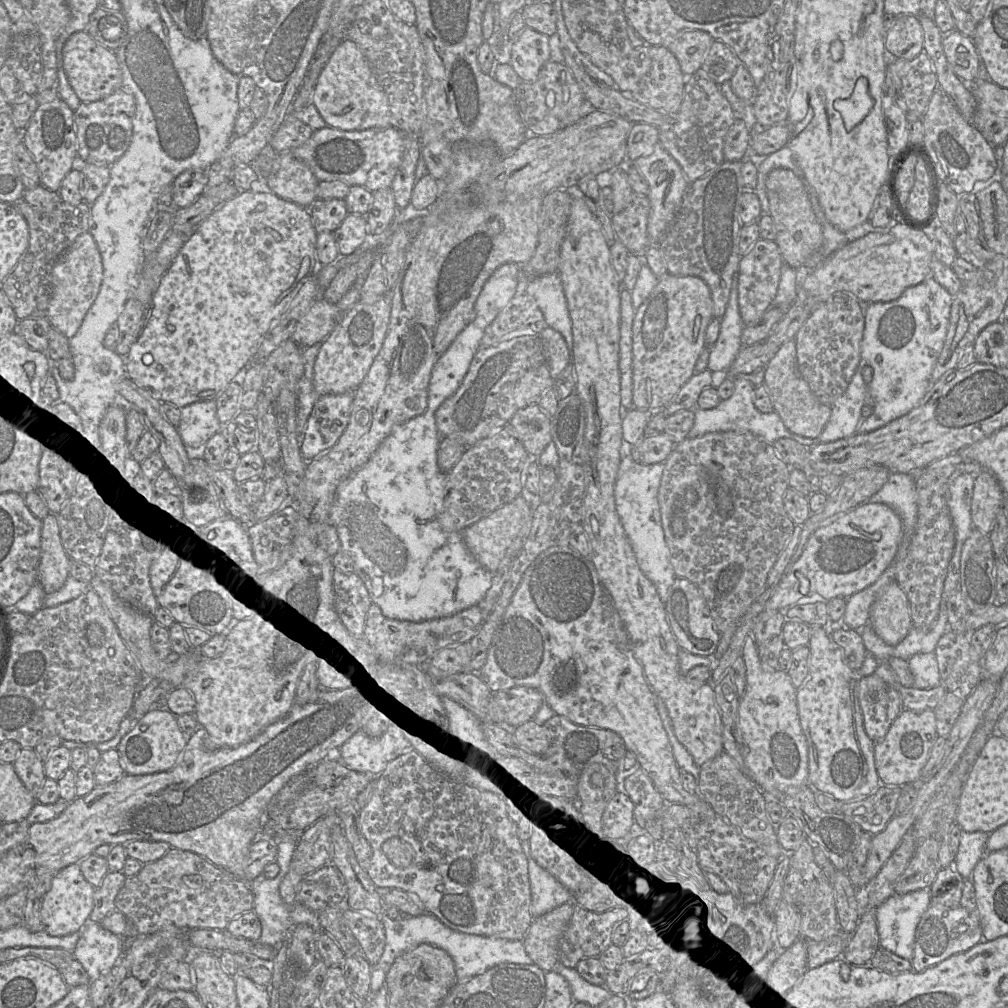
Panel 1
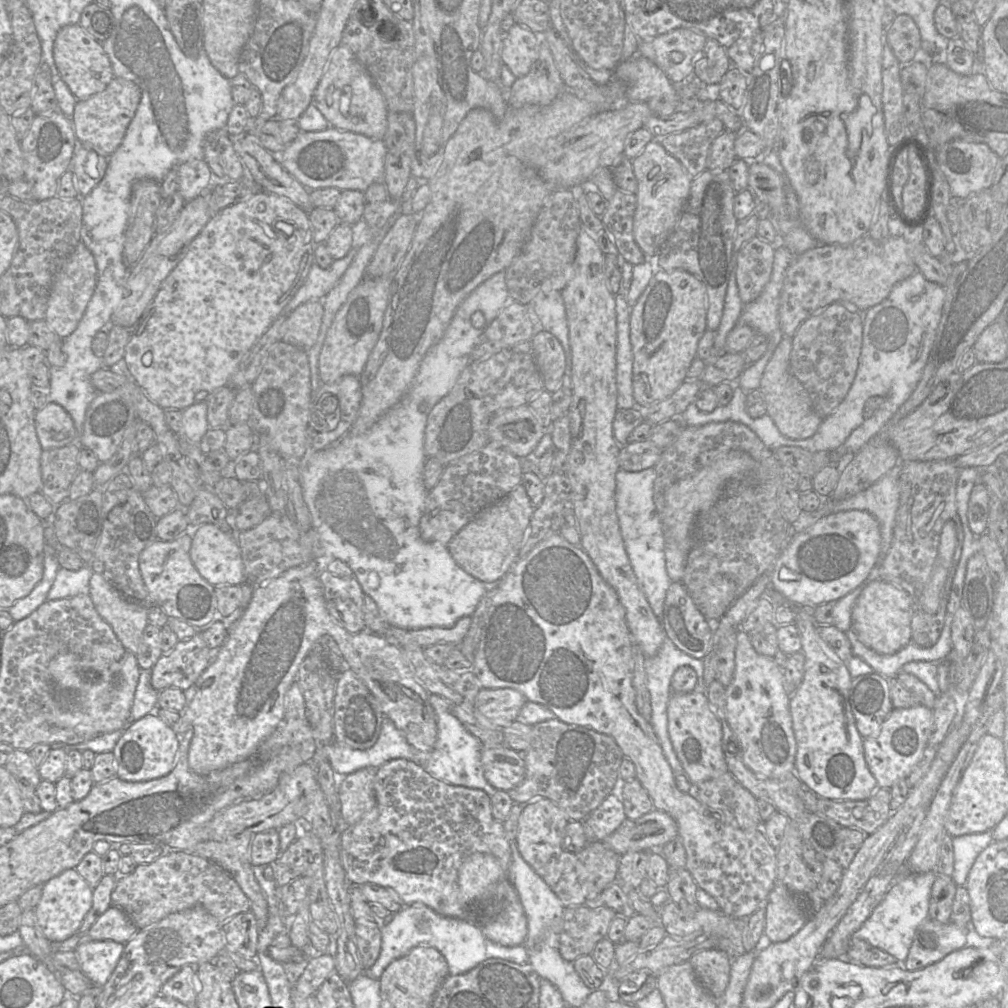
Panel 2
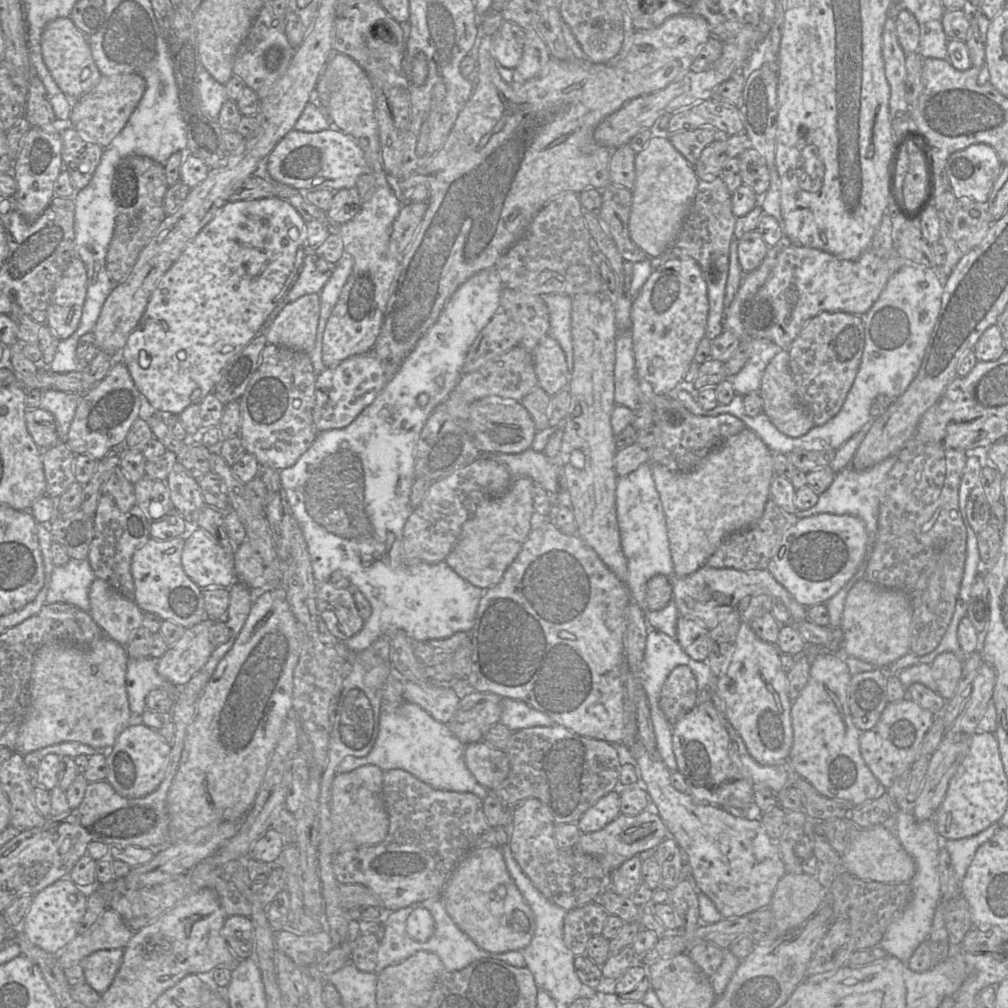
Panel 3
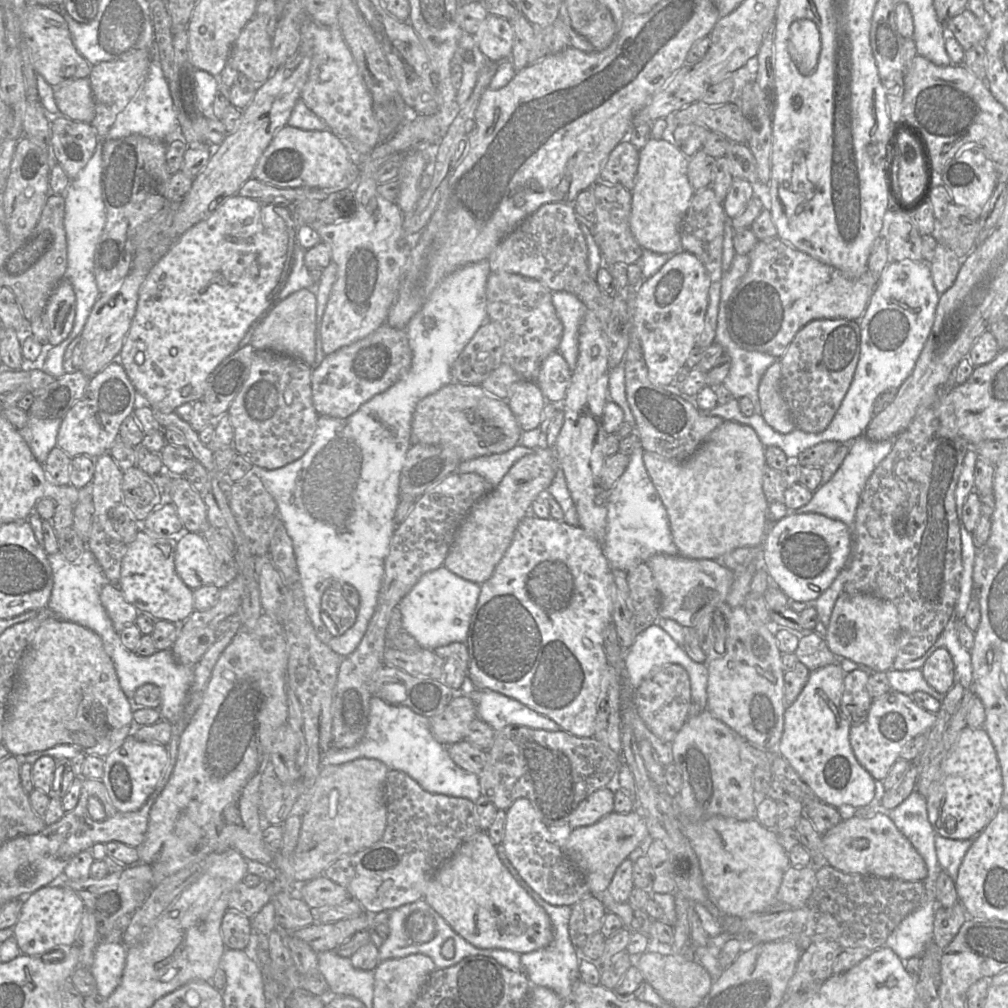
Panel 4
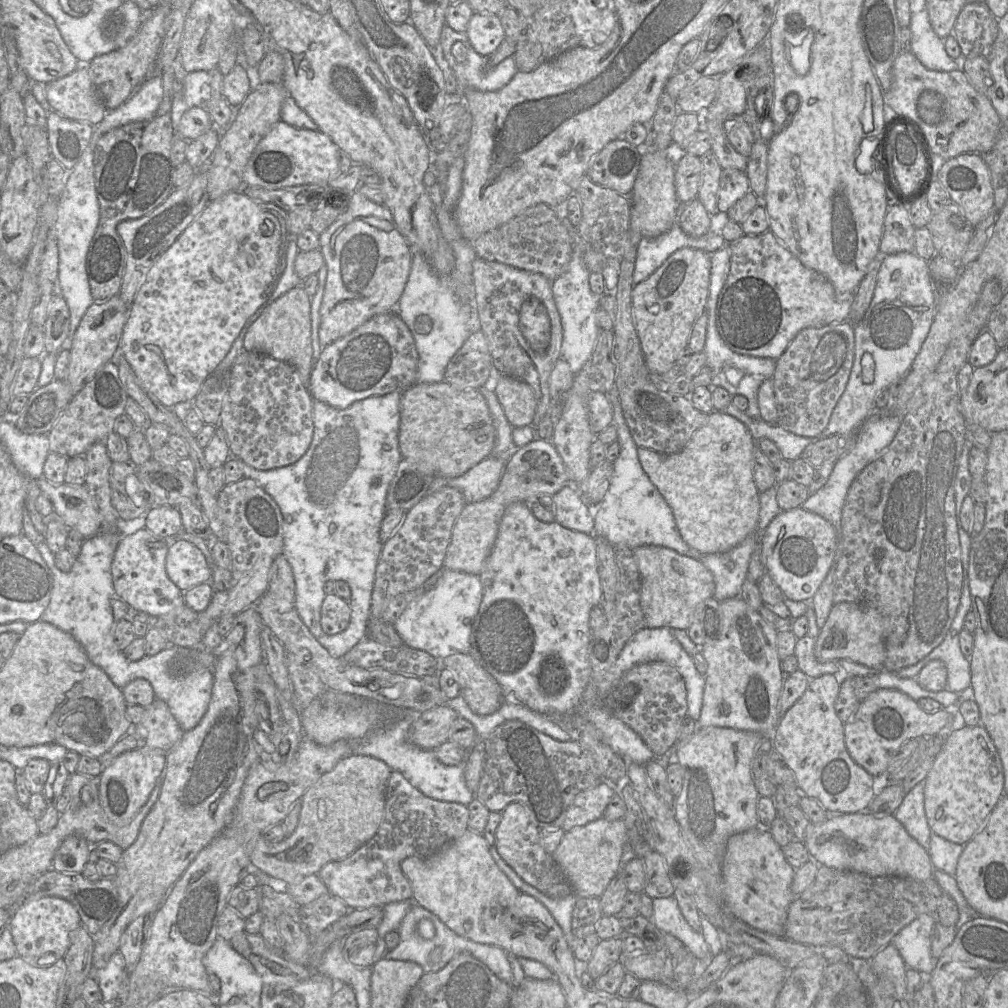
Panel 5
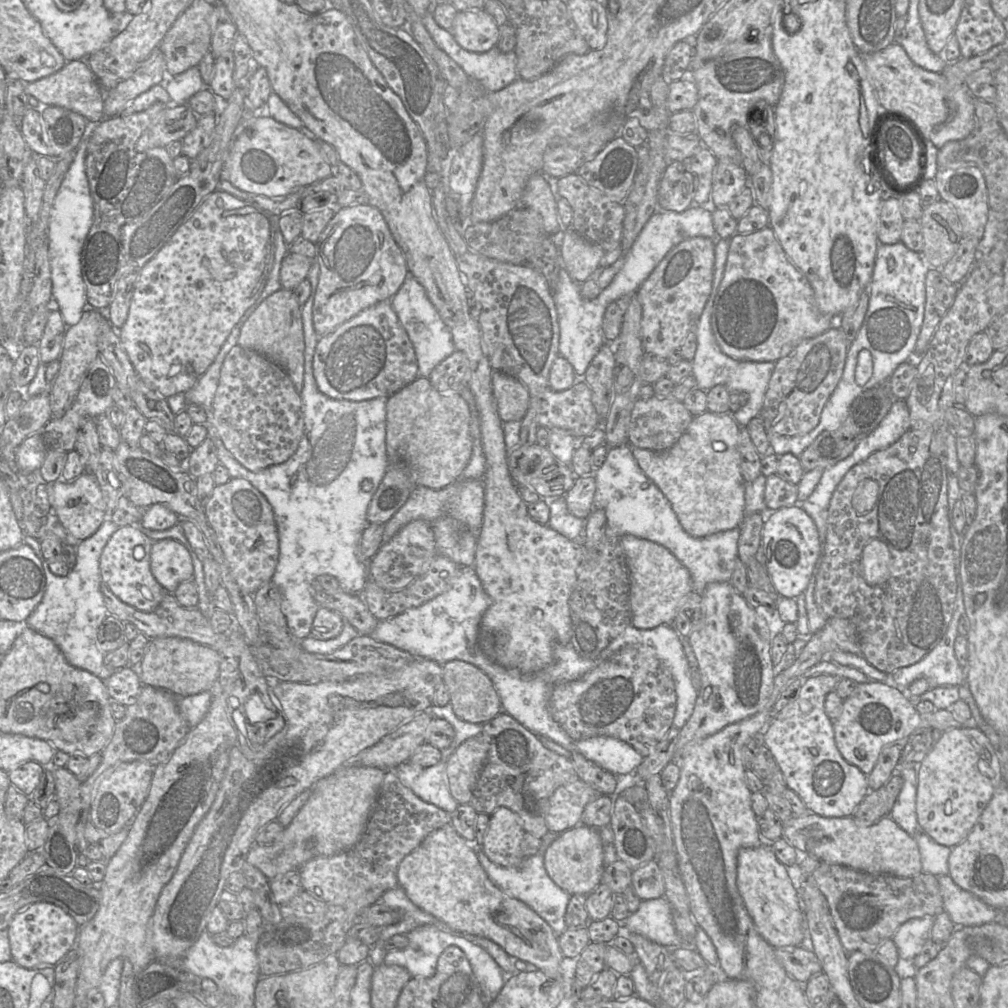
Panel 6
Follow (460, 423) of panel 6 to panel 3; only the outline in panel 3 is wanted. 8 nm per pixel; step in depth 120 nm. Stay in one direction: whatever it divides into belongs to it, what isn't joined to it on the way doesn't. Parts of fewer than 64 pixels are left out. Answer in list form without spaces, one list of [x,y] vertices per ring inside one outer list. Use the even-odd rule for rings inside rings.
[[[489,396],[474,401],[468,410],[466,430],[482,454],[518,454],[531,448],[538,432],[529,412],[520,401]]]

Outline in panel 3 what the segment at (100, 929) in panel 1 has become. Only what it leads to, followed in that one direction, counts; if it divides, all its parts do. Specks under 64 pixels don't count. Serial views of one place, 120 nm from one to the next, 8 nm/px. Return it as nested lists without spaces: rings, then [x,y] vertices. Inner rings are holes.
[[[102,949],[83,958],[82,967],[85,980],[100,995],[111,985],[123,958],[122,949]]]

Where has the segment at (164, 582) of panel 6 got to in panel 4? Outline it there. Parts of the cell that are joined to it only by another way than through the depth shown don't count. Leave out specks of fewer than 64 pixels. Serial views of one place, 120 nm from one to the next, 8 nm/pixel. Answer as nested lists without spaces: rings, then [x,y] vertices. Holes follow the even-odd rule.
[[[189,532],[177,543],[174,564],[178,576],[191,590],[218,583],[214,557],[202,534]]]

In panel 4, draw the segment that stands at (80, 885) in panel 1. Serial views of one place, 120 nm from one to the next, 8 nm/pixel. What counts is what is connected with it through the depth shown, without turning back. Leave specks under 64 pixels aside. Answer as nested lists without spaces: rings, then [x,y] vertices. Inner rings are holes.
[[[62,884],[44,886],[25,898],[13,934],[22,954],[41,956],[59,945],[72,946],[86,911],[82,899]]]

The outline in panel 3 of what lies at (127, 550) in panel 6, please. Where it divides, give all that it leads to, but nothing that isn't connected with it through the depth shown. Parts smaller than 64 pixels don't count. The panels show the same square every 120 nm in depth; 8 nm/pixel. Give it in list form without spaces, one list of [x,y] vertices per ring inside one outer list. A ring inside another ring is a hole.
[[[181,537],[160,541],[149,538],[137,549],[131,560],[131,574],[135,585],[133,600],[143,612],[151,612],[160,619],[175,622],[185,629],[191,628],[207,619],[203,589],[195,584],[185,573],[181,555],[184,547]]]

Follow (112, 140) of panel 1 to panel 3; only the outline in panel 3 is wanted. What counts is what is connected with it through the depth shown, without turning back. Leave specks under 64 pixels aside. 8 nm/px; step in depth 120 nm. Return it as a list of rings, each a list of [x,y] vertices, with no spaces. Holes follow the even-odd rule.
[[[135,73],[102,75],[98,84],[77,100],[73,100],[69,125],[86,142],[107,147],[126,125],[146,88],[144,78]]]

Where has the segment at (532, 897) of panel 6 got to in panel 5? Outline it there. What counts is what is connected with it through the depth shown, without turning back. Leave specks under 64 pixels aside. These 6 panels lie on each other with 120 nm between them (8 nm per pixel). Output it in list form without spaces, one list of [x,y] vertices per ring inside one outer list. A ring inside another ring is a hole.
[[[495,846],[490,847],[490,853],[498,867],[517,889],[527,895],[534,897],[547,908],[547,910],[553,916],[554,920],[562,929],[565,940],[572,950],[573,941],[575,939],[571,929],[572,913],[578,897],[572,893],[564,898],[550,898],[523,881],[523,879],[521,879],[521,877],[519,877],[519,875],[499,855]]]

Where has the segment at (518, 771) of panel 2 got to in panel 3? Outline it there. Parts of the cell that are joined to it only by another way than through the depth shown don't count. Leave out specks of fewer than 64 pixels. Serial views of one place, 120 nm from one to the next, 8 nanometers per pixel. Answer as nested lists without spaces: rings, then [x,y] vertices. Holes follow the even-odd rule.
[[[483,740],[465,744],[464,760],[476,781],[488,790],[498,786],[510,769],[505,751]]]

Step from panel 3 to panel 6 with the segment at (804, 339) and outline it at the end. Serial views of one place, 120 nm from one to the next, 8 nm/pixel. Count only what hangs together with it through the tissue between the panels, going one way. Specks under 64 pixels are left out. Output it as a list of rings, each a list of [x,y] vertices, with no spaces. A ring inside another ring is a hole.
[[[838,325],[801,341],[775,362],[759,417],[768,434],[804,435],[819,423],[822,410],[843,373],[849,341]]]

